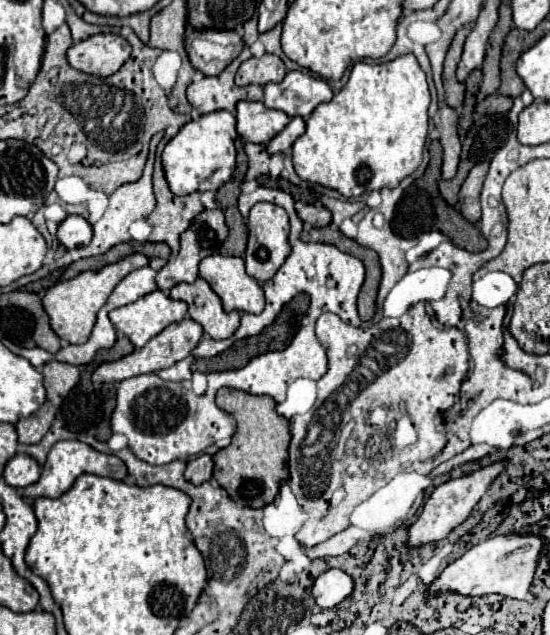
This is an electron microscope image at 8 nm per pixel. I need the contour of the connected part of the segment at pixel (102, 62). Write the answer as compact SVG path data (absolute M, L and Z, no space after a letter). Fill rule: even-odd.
M94 34L72 44L66 56L70 66L80 72L110 76L130 58L130 44L118 34Z

